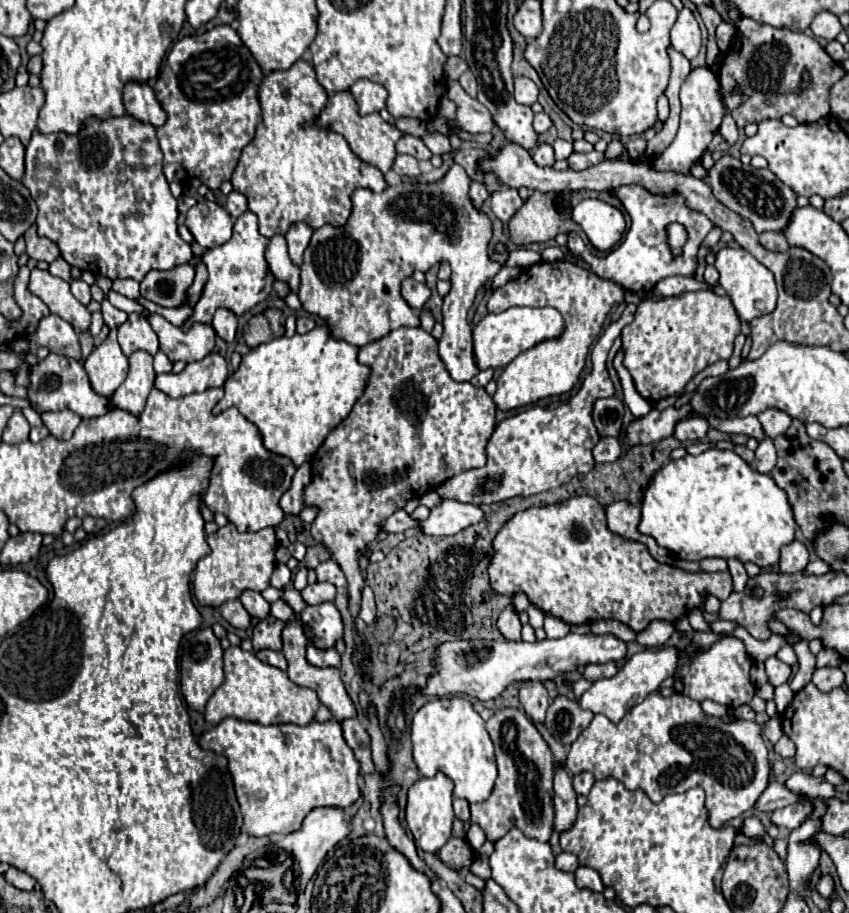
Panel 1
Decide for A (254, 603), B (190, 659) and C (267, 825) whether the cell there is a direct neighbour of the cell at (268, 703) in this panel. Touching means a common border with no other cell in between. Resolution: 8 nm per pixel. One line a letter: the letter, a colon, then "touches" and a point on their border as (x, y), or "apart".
A: apart
B: touches (221, 682)
C: touches (262, 723)

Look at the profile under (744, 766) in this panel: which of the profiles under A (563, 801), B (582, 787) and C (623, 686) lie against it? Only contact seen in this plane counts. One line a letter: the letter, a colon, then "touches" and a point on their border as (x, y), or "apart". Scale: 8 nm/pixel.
A: touches (567, 769)
B: touches (586, 771)
C: touches (626, 711)

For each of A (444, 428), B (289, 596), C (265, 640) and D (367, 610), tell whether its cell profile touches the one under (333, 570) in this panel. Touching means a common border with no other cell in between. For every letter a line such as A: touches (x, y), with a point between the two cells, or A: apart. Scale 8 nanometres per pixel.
A: touches (341, 571)
B: apart
C: apart
D: apart

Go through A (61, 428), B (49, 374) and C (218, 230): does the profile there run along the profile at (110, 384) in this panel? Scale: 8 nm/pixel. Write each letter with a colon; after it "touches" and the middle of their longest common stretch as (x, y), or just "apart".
A: apart
B: touches (91, 384)
C: apart

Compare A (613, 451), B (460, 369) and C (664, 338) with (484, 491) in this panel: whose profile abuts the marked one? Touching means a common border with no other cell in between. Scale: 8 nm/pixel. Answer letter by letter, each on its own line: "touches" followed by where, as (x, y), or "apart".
A: touches (592, 451)
B: apart
C: touches (630, 321)

